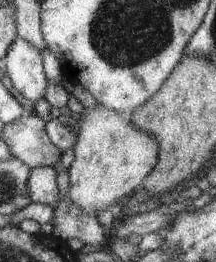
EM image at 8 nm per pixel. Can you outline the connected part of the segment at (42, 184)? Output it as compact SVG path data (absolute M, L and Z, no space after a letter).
M34 168L29 172L27 188L30 199L40 204L48 204L52 208L56 208L56 204L60 202L60 192L57 184L57 171L55 168Z

